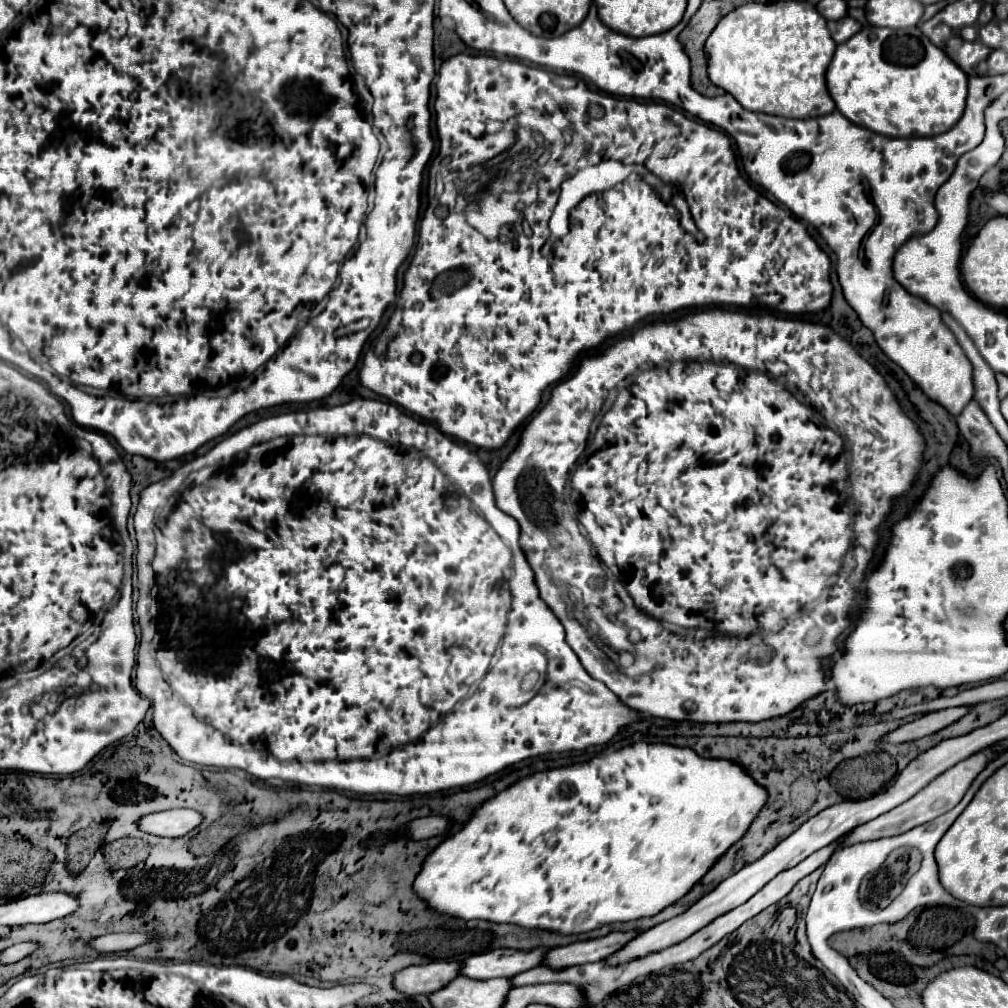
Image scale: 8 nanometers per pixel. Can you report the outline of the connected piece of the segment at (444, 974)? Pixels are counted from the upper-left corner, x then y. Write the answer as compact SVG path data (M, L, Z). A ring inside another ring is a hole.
M432 961L426 965L412 965L398 971L392 979L394 989L404 995L430 995L458 975L458 963Z

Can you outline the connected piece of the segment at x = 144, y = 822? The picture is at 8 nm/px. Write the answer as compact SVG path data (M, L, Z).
M172 809L140 817L138 829L160 837L180 837L202 823L202 815L194 809Z

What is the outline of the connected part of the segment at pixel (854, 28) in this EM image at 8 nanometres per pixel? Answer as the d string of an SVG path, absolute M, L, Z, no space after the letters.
M844 17L842 21L828 21L828 29L832 33L832 39L836 43L842 43L842 41L848 41L854 33L860 31L860 23L852 17Z

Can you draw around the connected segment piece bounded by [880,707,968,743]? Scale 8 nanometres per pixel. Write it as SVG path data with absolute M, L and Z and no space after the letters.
M954 707L954 709L946 709L946 711L926 713L926 715L918 717L918 719L914 719L914 721L904 723L898 729L886 733L880 741L884 741L884 743L906 743L906 741L922 739L924 735L932 735L932 733L940 731L942 727L954 723L966 711L968 711L968 707Z

